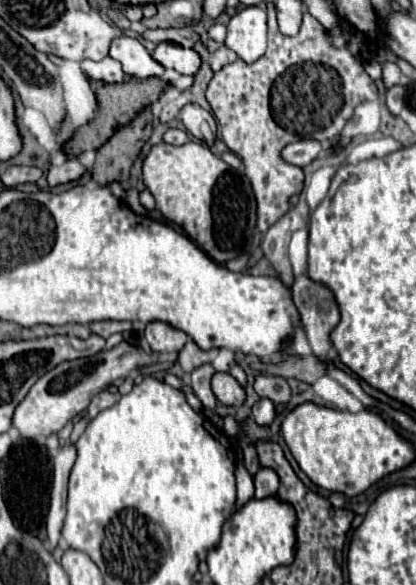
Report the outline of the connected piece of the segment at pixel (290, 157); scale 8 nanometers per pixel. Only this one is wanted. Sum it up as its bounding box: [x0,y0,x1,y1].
[283,141,321,167]

